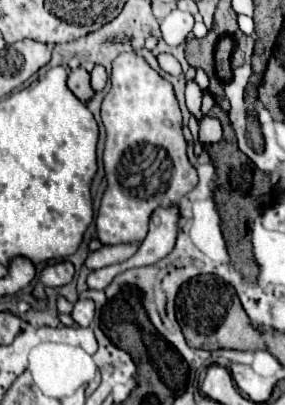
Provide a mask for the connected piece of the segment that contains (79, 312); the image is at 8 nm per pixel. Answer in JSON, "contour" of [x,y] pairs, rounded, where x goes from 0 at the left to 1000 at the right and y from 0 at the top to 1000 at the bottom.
{"contour":[[[277,738],[249,768],[249,783],[270,802],[284,807],[312,807],[333,778],[333,748],[319,738]]]}

